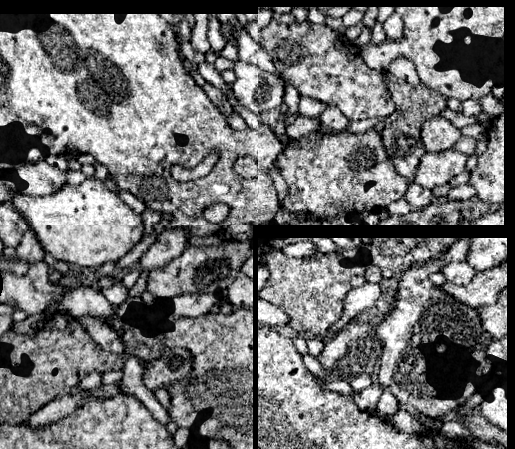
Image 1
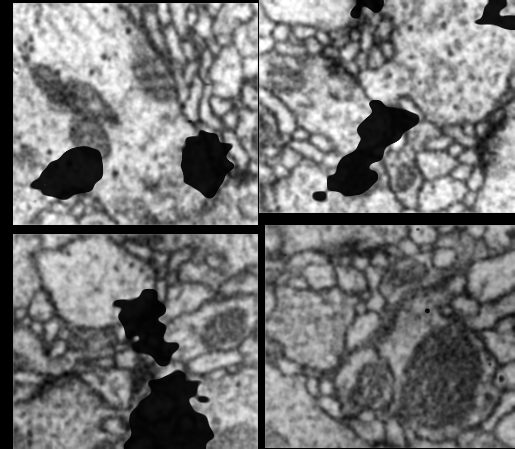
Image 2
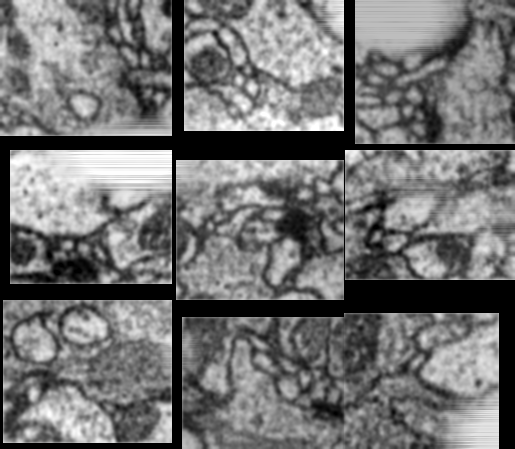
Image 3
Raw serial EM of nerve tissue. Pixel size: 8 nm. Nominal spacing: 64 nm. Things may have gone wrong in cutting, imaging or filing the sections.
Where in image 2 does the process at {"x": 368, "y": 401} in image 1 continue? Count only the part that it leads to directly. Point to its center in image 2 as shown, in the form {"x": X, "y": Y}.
{"x": 374, "y": 433}

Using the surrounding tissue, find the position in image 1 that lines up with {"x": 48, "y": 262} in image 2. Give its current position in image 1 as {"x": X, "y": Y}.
{"x": 47, "y": 212}

